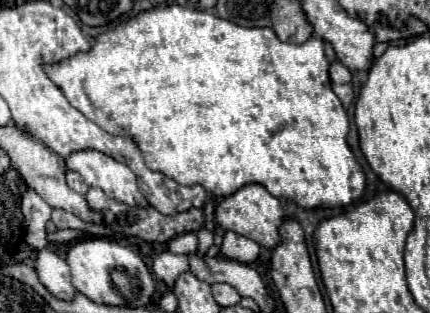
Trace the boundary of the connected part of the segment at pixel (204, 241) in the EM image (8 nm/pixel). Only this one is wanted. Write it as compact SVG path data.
M201 228L201 230L197 232L197 236L199 236L199 248L197 248L197 254L203 256L203 254L207 252L207 248L213 244L213 234L211 234L207 228Z

